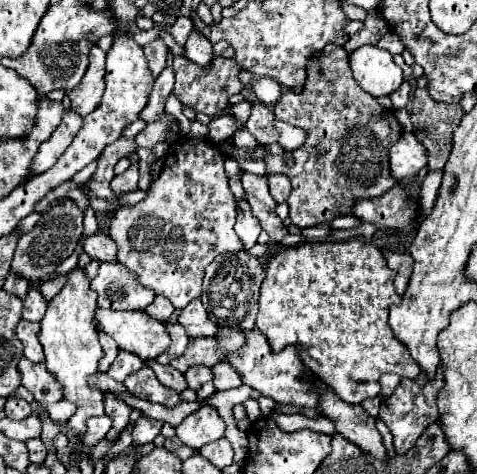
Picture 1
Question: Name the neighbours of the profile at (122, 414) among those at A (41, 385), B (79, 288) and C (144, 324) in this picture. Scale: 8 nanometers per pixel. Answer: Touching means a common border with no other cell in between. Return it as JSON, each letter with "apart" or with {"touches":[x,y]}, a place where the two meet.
{"A":"apart","B":{"touches":[104,402]},"C":"apart"}

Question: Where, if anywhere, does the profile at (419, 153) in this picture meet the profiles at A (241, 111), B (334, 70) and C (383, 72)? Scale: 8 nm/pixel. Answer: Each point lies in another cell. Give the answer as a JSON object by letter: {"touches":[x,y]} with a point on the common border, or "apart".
{"A":"apart","B":{"touches":[389,159]},"C":"apart"}

